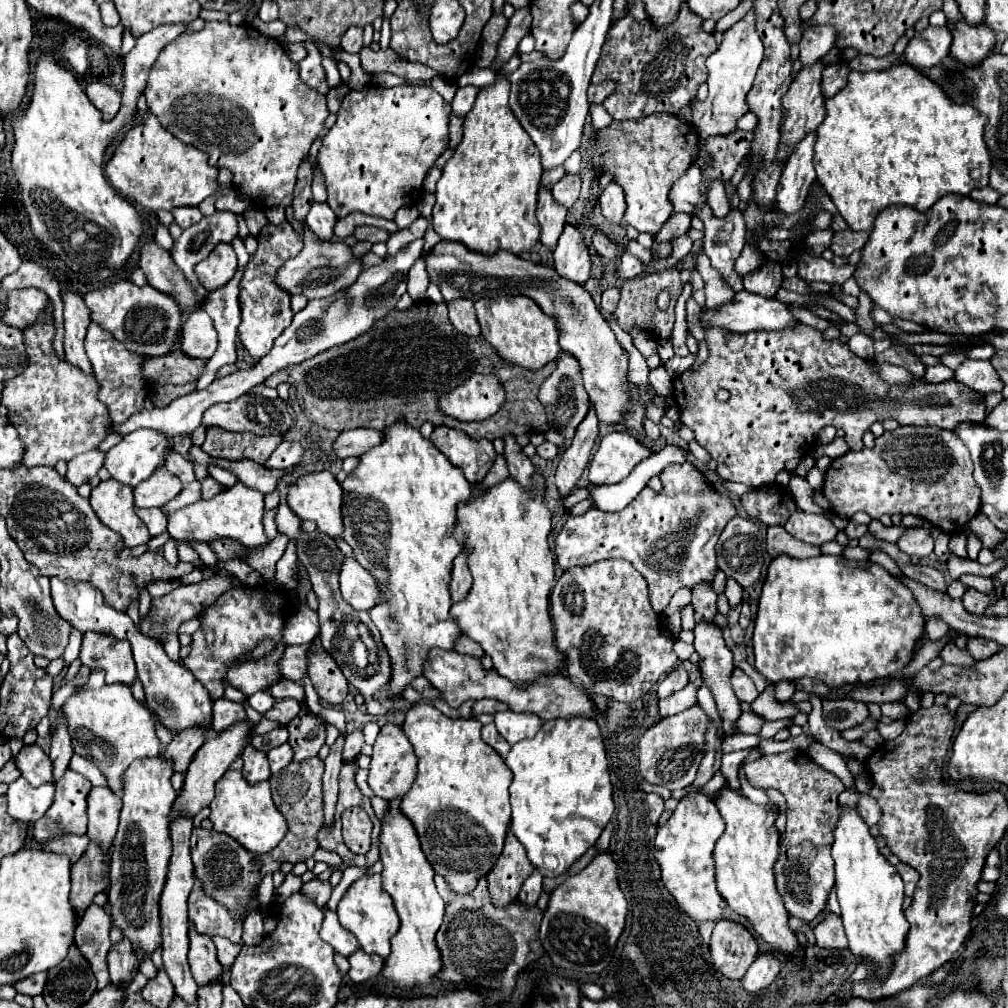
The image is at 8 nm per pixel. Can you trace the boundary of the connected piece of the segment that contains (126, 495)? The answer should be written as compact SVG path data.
M115 479L101 481L91 491L89 501L103 525L123 535L123 543L127 547L143 545L151 539L145 523L135 513L135 497L131 485L123 485Z

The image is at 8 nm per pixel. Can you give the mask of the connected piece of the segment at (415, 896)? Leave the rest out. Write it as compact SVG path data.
M395 797L389 801L389 807L383 815L381 823L381 835L379 835L379 851L381 851L381 863L383 863L383 889L391 895L395 909L401 917L401 929L391 939L391 955L385 961L383 975L399 989L411 989L413 985L427 985L431 983L431 977L435 977L439 969L439 951L435 949L435 933L443 921L445 903L439 897L431 869L431 863L421 851L417 831L413 823L401 813L399 809L401 797Z

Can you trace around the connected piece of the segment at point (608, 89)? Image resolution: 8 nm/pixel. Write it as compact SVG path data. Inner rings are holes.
M603 83L603 85L589 85L589 103L591 105L599 105L613 91L615 91L615 87L613 85L607 85L607 83Z

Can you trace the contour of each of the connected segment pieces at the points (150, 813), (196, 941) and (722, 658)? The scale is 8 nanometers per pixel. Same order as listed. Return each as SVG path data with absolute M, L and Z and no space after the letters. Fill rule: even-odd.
M163 759L135 761L125 773L125 795L117 837L111 851L111 923L123 931L133 943L135 955L149 957L161 947L161 921L159 921L159 897L167 881L167 869L171 859L171 807L177 799L171 787L171 763Z
M189 929L189 965L193 979L203 985L213 985L223 979L223 965L217 961L217 949L209 937L197 935L193 929Z
M695 625L695 651L699 653L699 669L701 669L701 677L703 677L703 683L709 687L715 703L717 703L717 711L719 711L719 717L723 721L723 733L725 737L731 737L737 733L737 719L741 717L741 707L739 707L739 699L735 697L733 693L733 687L731 687L731 673L733 673L733 655L731 651L727 649L723 637L721 637L721 629L715 627L715 625Z

